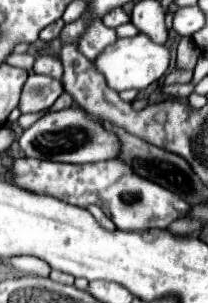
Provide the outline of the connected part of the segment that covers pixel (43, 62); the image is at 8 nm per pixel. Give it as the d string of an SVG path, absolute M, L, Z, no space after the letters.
M42 53L34 63L34 73L42 73L42 75L50 75L50 77L60 79L64 73L64 67L62 67L62 61L58 55Z

